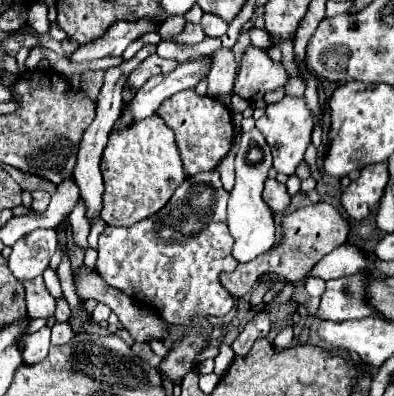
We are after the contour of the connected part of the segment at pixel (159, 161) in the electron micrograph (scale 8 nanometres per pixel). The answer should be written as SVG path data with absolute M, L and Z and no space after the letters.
M157 114L109 136L101 160L101 172L105 180L101 218L109 226L133 226L135 222L153 216L169 202L177 186L187 178L173 132Z

